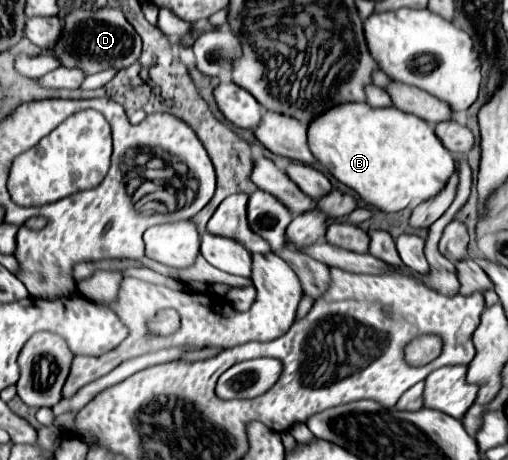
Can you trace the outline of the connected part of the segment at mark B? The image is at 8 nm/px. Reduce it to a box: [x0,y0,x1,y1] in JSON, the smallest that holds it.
[307,104,453,212]

